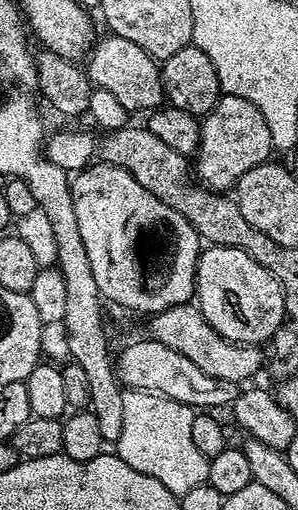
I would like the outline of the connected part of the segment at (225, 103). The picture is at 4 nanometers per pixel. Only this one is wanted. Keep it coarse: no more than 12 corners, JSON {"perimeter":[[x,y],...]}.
{"perimeter":[[220,95],[202,117],[193,172],[213,192],[268,163],[261,110]]}

